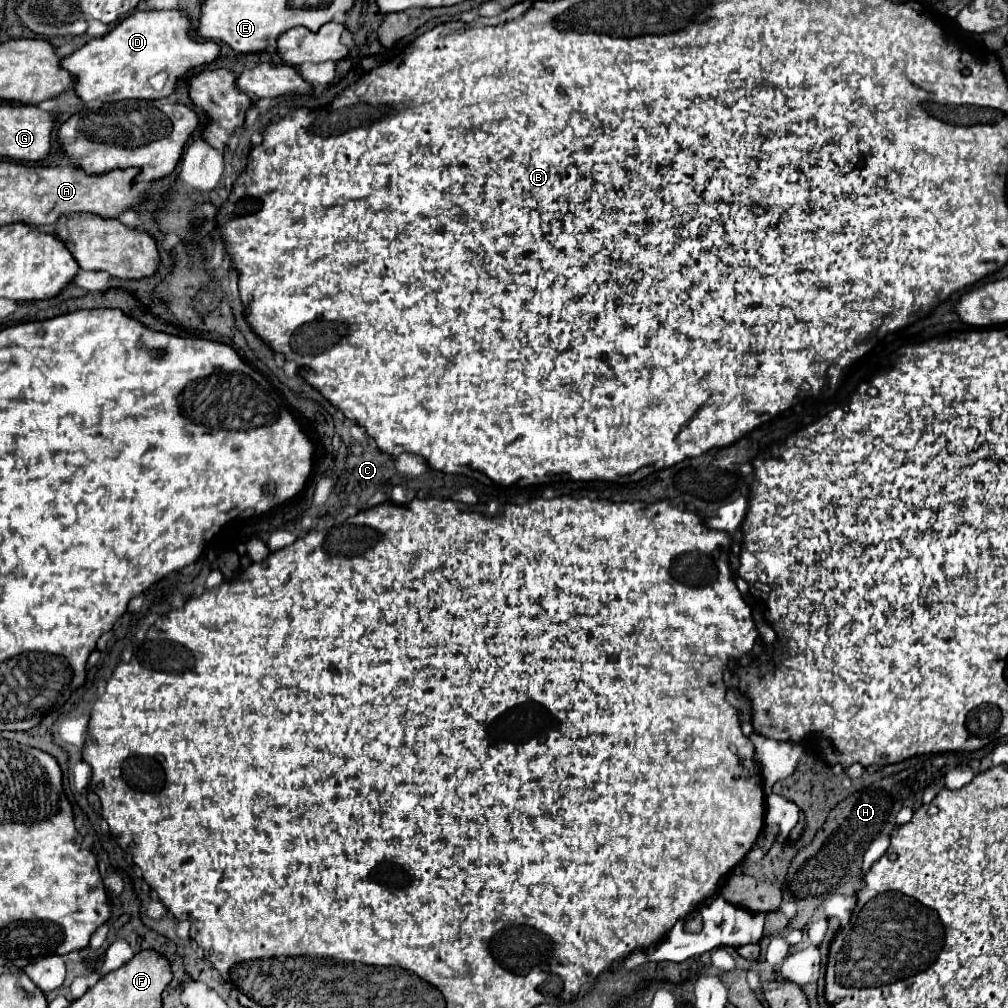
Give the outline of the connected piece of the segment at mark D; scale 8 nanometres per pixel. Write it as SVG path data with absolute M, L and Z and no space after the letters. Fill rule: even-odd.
M137 10L131 16L127 16L125 20L121 20L109 34L89 40L83 48L79 48L71 56L63 58L61 68L73 76L73 90L75 90L77 98L81 98L83 102L93 102L93 100L117 102L117 100L127 100L127 98L155 100L155 98L165 98L165 96L173 94L175 82L179 78L185 78L193 70L201 70L201 66L211 64L217 58L217 54L219 54L219 46L215 42L193 38L189 18L185 14L181 14L179 10L161 10L161 12ZM157 74L159 74L159 88L155 88L151 84L151 78Z

